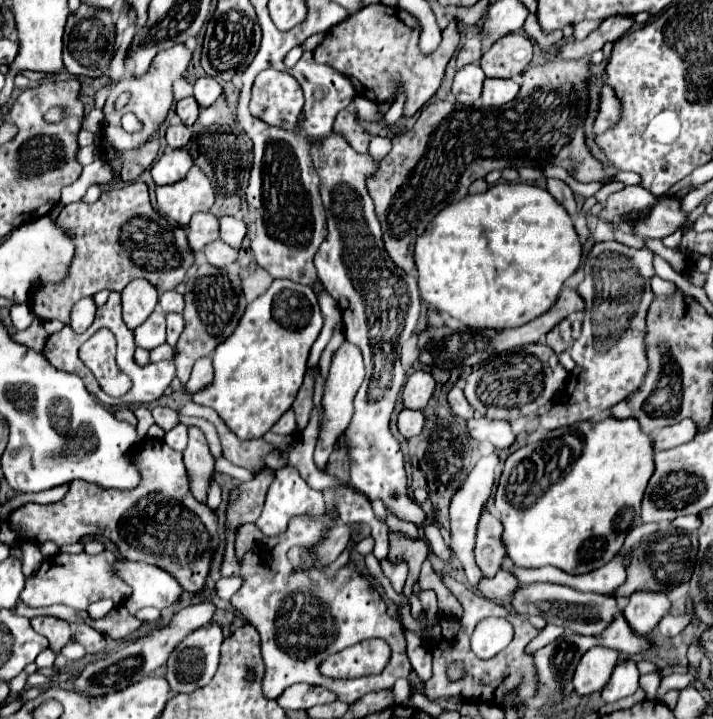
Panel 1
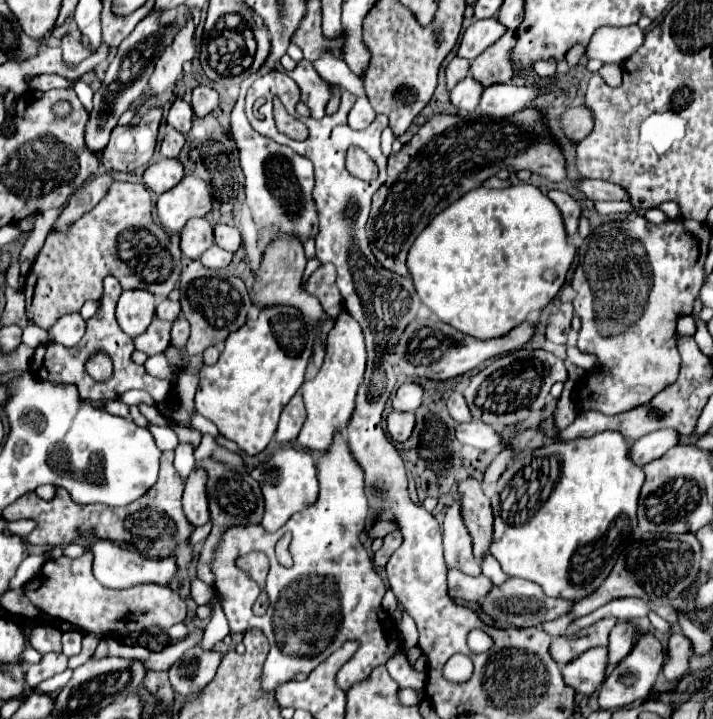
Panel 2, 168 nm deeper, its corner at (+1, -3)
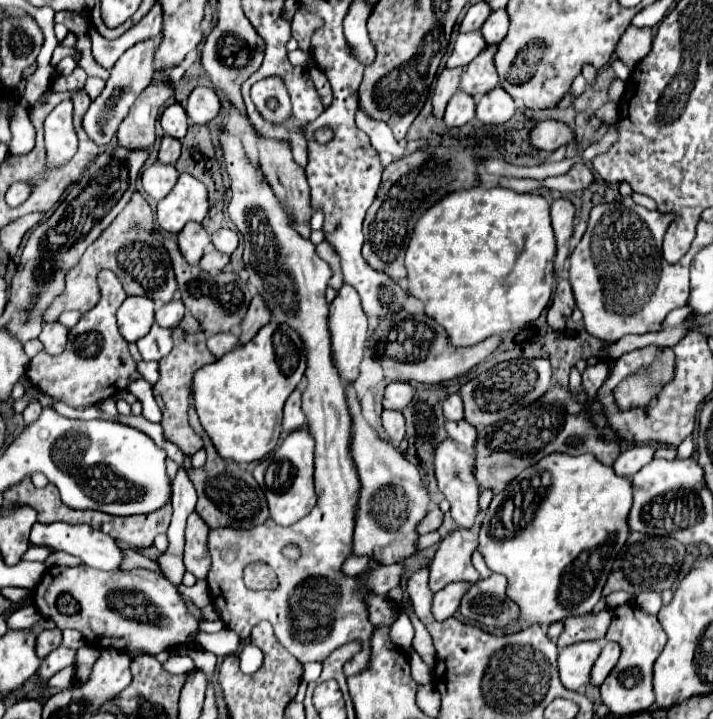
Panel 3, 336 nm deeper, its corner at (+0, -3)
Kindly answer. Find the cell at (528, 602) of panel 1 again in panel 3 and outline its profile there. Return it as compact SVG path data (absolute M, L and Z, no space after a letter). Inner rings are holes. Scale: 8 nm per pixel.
M492 574L486 580L478 580L468 590L468 594L462 598L460 614L470 622L478 622L482 626L494 626L494 628L504 628L508 624L518 622L520 620L520 612L518 612L520 608L518 608L516 602L510 602L510 598L506 594L506 588L508 588L508 580L502 574Z

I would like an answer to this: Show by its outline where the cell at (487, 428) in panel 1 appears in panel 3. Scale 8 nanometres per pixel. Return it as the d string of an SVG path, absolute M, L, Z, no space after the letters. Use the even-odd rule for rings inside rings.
M466 420L446 422L446 432L454 442L462 444L464 448L474 448L474 444L478 440L478 430L474 426L470 426Z

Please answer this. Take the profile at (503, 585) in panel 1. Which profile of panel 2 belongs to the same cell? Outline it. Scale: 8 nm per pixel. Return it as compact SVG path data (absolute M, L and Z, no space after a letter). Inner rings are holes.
M449 570L449 574L447 574L447 594L449 594L449 598L455 598L455 600L479 602L481 598L485 598L485 594L489 594L491 588L493 588L493 584L483 574L475 576L475 578L467 576L459 570Z

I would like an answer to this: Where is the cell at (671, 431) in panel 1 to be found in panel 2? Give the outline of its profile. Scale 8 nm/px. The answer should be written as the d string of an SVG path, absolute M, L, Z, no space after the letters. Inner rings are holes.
M655 430L653 434L645 434L645 438L639 438L629 452L629 458L633 464L637 466L645 466L651 460L663 456L667 450L671 450L673 446L677 446L677 432L675 430Z

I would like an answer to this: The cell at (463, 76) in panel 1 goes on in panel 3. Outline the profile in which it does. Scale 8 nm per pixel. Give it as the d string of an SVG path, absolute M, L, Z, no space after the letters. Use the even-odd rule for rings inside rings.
M458 90L448 106L446 106L446 112L444 112L444 122L448 128L454 128L454 126L462 126L466 122L470 122L476 114L476 104L474 104L474 98L462 90Z

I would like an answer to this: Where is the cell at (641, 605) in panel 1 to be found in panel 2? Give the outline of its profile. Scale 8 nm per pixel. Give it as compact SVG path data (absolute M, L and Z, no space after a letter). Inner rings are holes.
M619 620L609 634L609 664L621 662L621 658L625 658L625 654L629 654L629 650L633 648L635 638L637 638L635 626L631 622Z

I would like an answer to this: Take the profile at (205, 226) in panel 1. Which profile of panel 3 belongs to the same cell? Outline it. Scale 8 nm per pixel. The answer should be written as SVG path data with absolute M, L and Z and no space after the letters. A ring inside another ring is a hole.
M188 222L182 232L178 234L178 244L180 244L180 252L182 256L190 262L190 264L198 264L204 250L210 246L210 234L204 230L202 224L198 222Z

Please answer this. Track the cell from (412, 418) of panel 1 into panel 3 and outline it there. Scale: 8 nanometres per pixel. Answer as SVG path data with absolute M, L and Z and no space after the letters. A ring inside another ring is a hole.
M384 410L382 412L382 426L386 430L386 436L392 442L400 442L404 438L404 428L406 428L406 420L402 416L402 412L394 412L394 410Z

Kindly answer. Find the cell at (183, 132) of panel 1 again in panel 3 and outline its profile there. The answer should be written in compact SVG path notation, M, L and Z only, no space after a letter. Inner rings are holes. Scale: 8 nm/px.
M164 136L162 144L160 144L160 152L158 152L158 160L162 164L174 164L180 158L180 140L172 138L172 136Z

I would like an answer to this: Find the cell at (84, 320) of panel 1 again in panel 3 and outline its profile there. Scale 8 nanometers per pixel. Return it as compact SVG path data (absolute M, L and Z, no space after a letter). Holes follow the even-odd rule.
M54 320L54 322L46 322L44 324L44 328L42 328L38 338L44 344L44 350L48 354L60 354L64 350L66 342L68 342L68 332L70 332L68 326L64 326L58 320Z

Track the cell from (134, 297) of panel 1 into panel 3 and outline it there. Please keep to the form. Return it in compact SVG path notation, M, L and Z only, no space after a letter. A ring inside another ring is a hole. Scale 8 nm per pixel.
M128 296L118 310L118 328L128 342L136 342L154 324L154 302L146 296Z

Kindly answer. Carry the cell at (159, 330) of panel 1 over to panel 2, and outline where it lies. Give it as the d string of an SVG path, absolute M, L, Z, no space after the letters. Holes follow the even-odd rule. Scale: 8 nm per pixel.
M153 318L153 322L149 324L149 328L141 336L133 338L135 348L141 350L141 352L145 352L147 356L165 352L169 348L169 342L171 342L169 332L171 332L171 322Z

